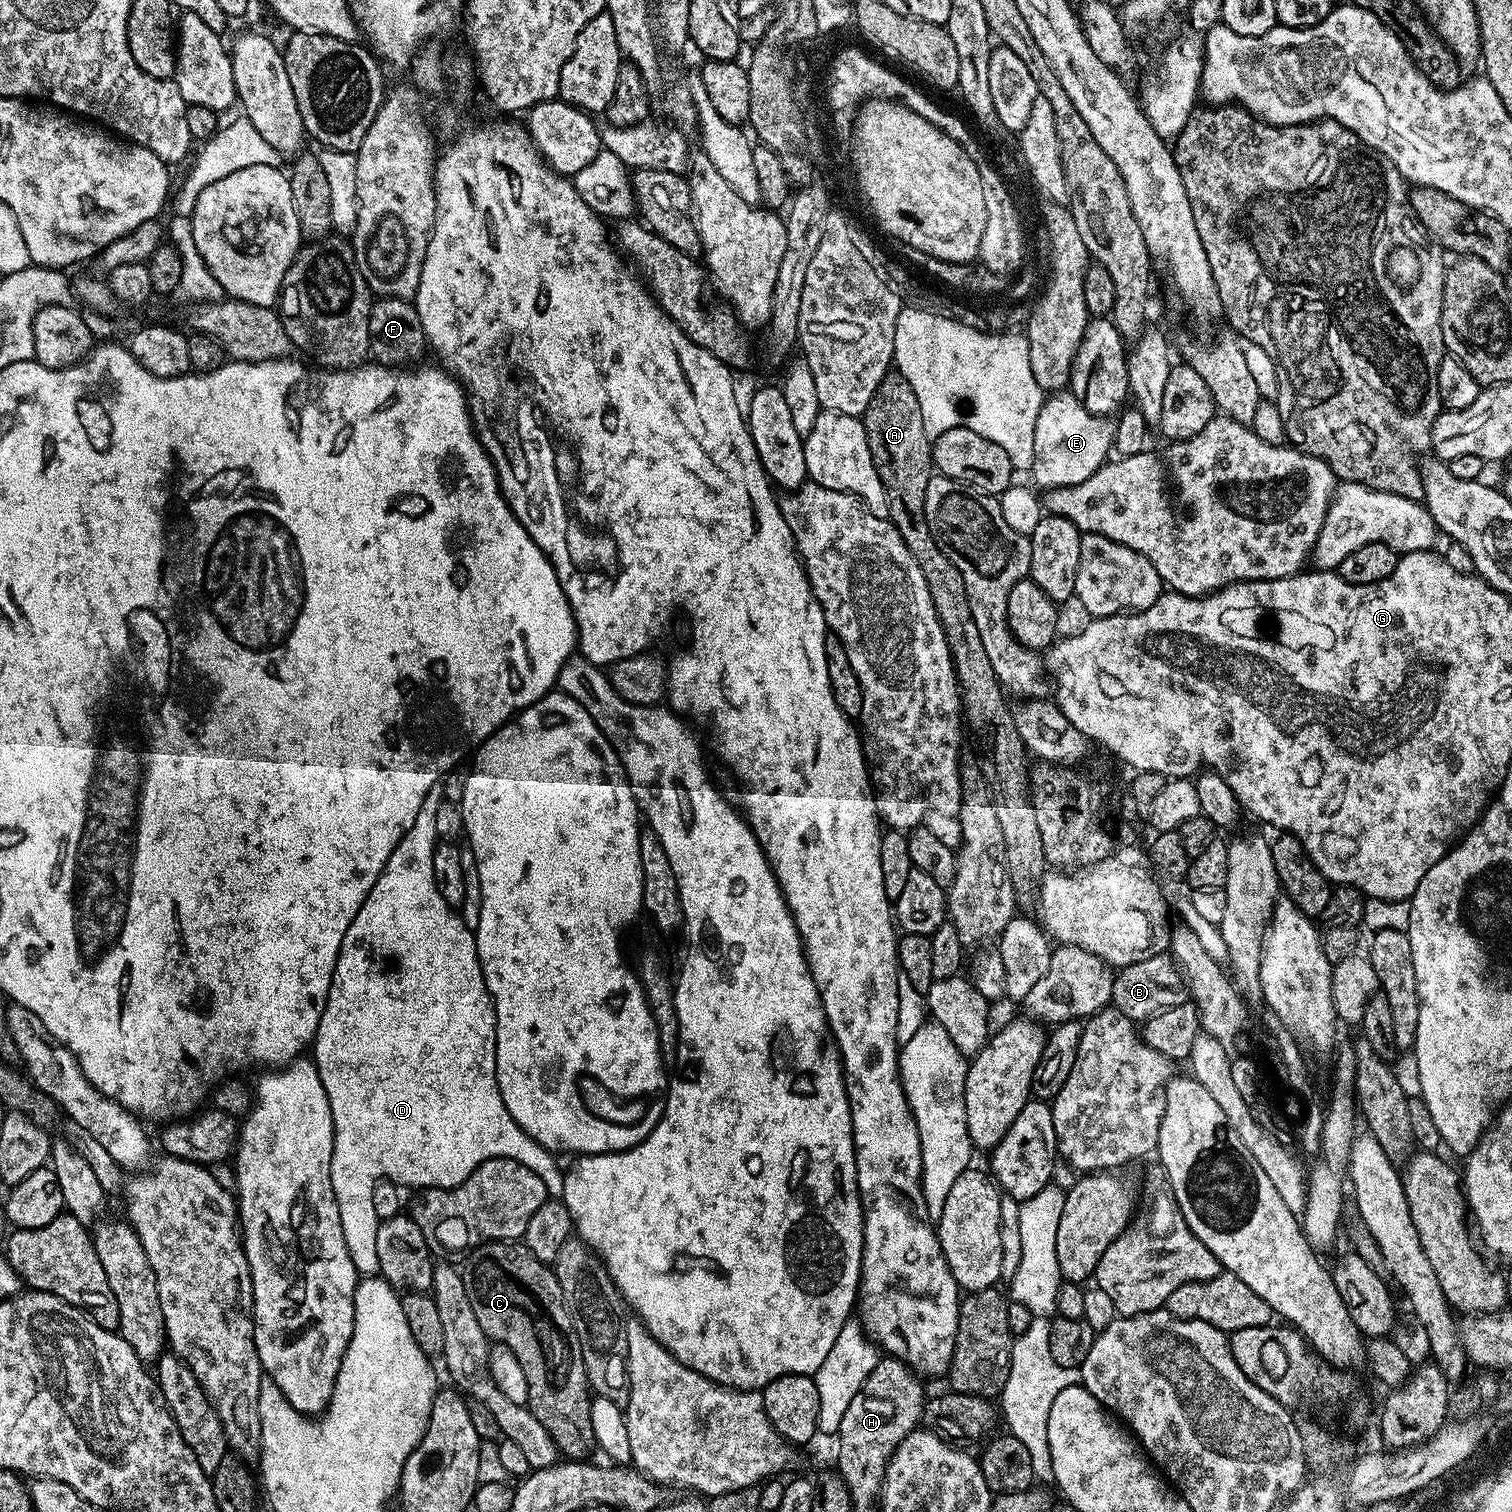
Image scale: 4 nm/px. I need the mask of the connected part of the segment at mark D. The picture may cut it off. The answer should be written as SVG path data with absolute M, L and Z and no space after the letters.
M437 786L430 790L430 794L426 794L426 802L422 802L422 810L418 810L414 826L410 826L398 846L394 846L382 874L378 874L378 882L374 882L366 902L362 902L354 922L350 922L350 930L346 930L346 938L342 938L342 946L338 950L338 962L334 966L322 1022L318 1022L314 1041L316 1069L322 1078L322 1086L326 1090L334 1122L334 1154L330 1162L330 1178L334 1186L334 1198L338 1202L338 1214L342 1218L342 1234L346 1234L350 1258L361 1277L380 1275L378 1226L381 1220L378 1214L374 1214L374 1186L382 1180L390 1180L405 1189L456 1188L466 1182L466 1178L470 1178L470 1174L474 1174L474 1170L478 1170L482 1162L494 1158L510 1158L514 1162L522 1162L522 1166L530 1166L530 1170L534 1170L534 1174L542 1178L549 1197L560 1198L564 1195L566 1172L563 1167L560 1169L560 1164L556 1161L559 1159L534 1138L530 1138L530 1134L526 1134L526 1130L522 1130L522 1126L518 1126L518 1122L510 1118L510 1110L506 1110L506 1102L502 1102L496 1077L496 1011L482 974L476 949L476 934L466 926L459 911L450 907L446 898L438 894L438 886L434 886L434 850L438 843L435 815L439 804L446 800L442 789L443 787Z

